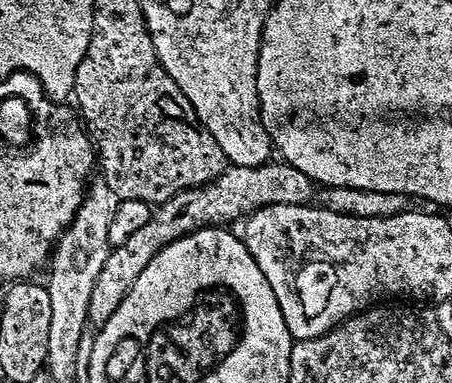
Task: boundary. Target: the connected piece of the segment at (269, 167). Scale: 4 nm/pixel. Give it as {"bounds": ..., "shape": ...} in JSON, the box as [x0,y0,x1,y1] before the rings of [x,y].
{"bounds":[87,160,314,328],"shape":[[[270,160],[259,166],[226,165],[225,171],[214,182],[192,186],[190,190],[179,192],[160,203],[150,213],[147,224],[142,224],[128,240],[123,240],[123,244],[112,247],[91,291],[90,304],[87,306],[88,323],[99,328],[107,320],[111,320],[111,312],[119,308],[131,284],[139,280],[139,272],[143,272],[143,268],[147,268],[147,264],[151,264],[153,257],[167,248],[167,244],[179,240],[183,235],[205,226],[224,227],[224,222],[244,219],[264,206],[307,206],[314,198],[313,179],[299,172],[299,168],[295,168],[290,162]]]}

